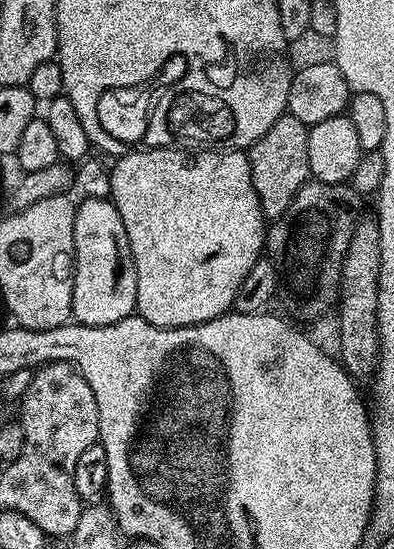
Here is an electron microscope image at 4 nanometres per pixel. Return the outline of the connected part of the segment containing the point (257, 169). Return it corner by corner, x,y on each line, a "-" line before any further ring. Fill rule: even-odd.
288,111
262,135
255,144
249,146
247,156
251,167
251,183
255,187
255,195
259,195
261,214
266,219
283,216
287,207
295,199
295,195
305,182
310,180
309,164
307,163
307,139
309,126
299,123

